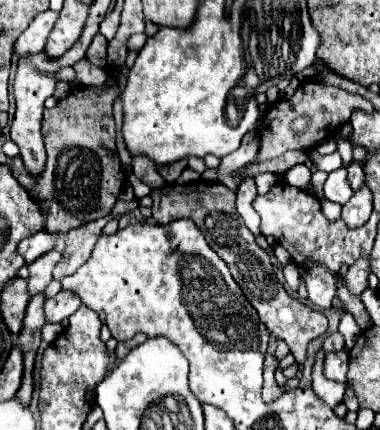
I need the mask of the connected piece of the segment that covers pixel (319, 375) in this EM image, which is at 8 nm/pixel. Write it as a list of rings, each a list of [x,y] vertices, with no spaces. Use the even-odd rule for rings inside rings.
[[[320,348],[315,354],[314,368],[312,368],[312,388],[328,406],[336,406],[344,400],[346,386],[342,382],[334,382],[324,376],[324,359],[325,353]]]

